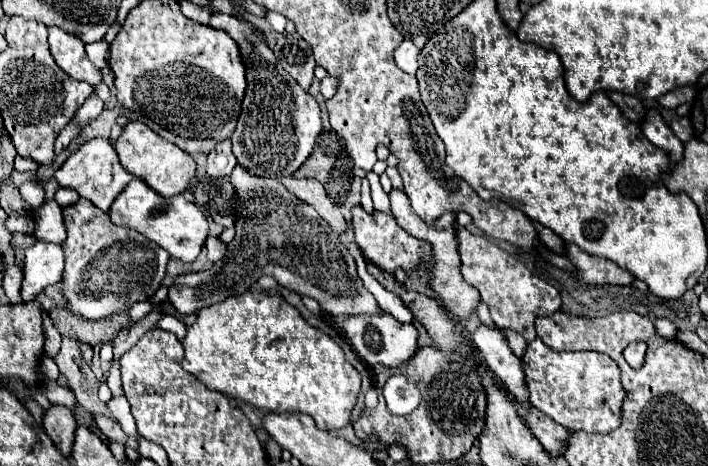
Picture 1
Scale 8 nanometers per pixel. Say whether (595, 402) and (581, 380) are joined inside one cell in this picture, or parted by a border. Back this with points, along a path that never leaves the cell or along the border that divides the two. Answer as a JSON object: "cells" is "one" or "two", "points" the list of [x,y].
{"cells":"one","points":[[592,391]]}

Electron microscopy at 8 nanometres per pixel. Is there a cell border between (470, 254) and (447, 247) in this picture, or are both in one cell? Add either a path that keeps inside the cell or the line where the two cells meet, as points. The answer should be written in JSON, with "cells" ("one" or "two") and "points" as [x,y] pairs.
{"cells":"two","points":[[456,222],[454,226],[456,227],[455,235],[458,243],[458,254],[461,260],[461,275],[469,285],[475,287],[480,293]]}

